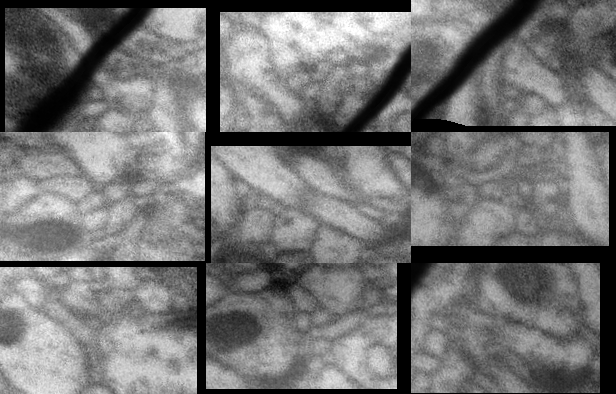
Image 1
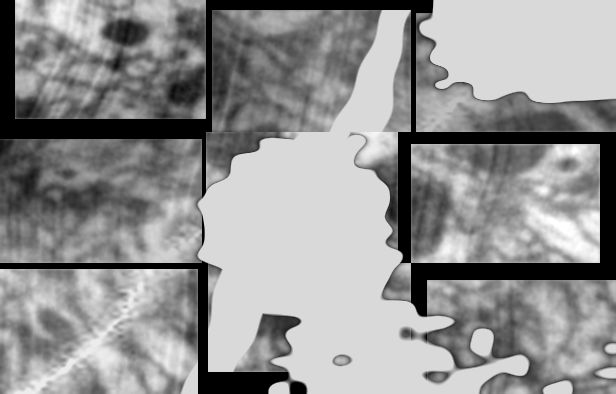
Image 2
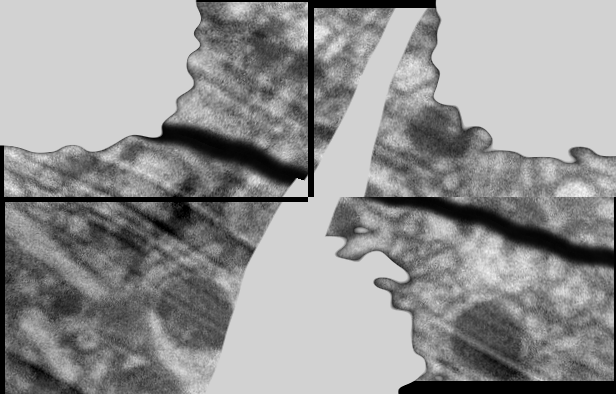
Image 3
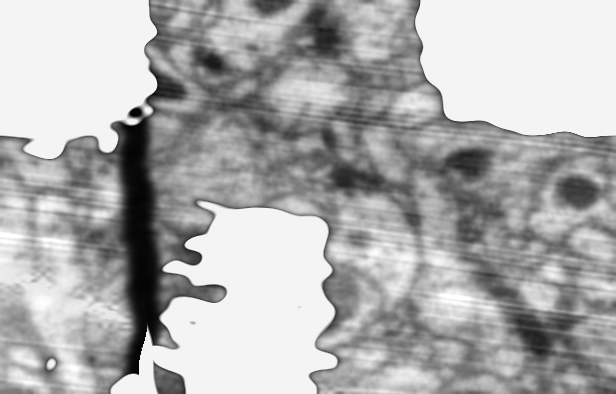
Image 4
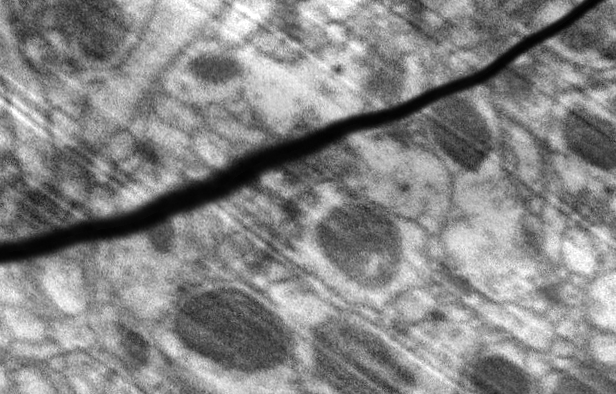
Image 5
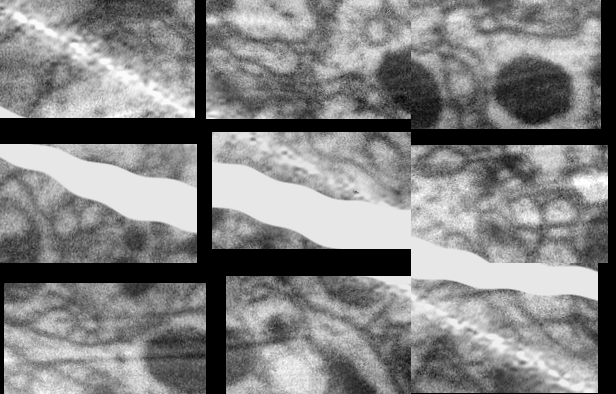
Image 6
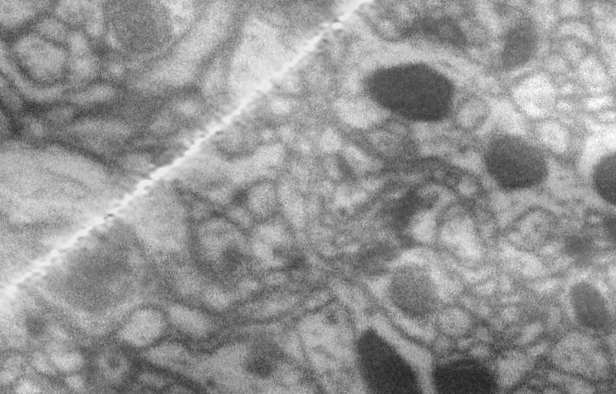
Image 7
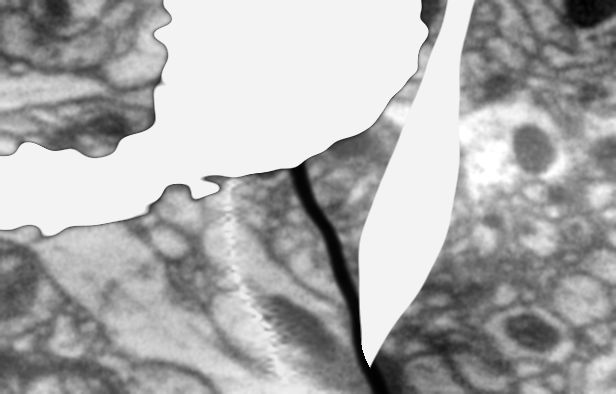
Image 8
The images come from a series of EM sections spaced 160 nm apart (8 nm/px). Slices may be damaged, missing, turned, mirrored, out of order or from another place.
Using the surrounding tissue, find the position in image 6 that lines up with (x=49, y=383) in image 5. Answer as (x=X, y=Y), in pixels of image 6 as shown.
(x=16, y=393)

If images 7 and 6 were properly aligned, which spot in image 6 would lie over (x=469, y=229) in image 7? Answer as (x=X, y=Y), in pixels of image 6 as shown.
(x=376, y=142)

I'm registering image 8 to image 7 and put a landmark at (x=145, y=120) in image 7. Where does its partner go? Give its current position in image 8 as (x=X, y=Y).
(x=49, y=106)

